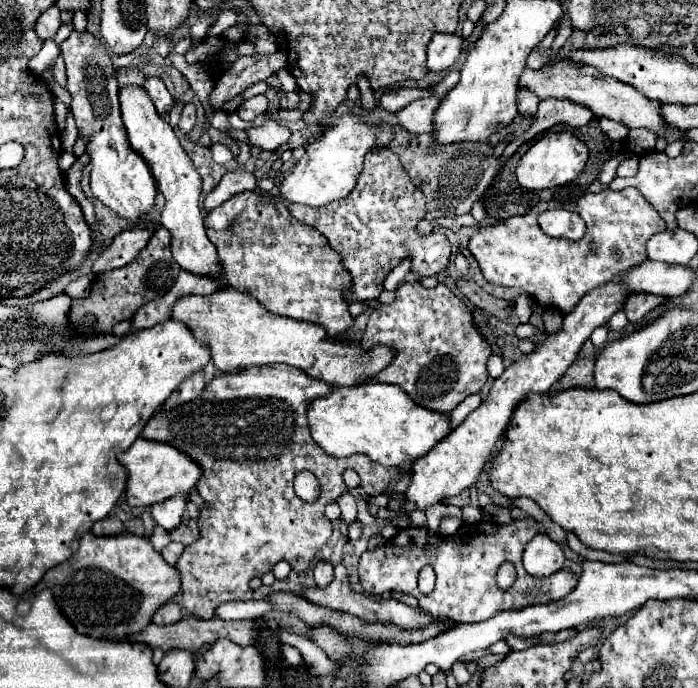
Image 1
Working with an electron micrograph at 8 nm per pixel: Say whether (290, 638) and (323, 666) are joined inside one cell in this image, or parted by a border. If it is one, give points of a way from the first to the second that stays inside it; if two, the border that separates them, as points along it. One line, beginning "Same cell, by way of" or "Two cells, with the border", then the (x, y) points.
Same cell, by way of (321, 663)

